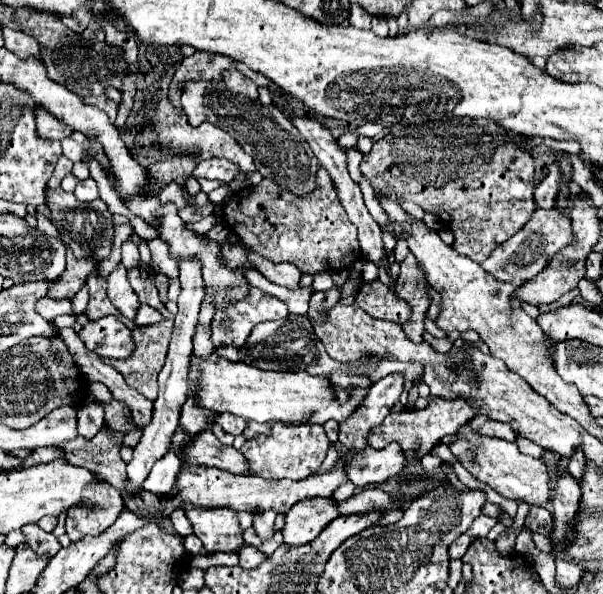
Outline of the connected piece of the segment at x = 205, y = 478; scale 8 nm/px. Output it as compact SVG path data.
M337 459L337 465L331 473L325 475L311 475L305 481L269 481L263 477L245 477L245 475L233 475L225 473L221 469L209 469L209 467L181 467L181 473L177 475L177 487L179 493L175 497L167 495L161 499L163 517L169 517L173 509L183 507L187 503L197 507L231 507L235 511L251 511L251 513L263 513L263 511L279 511L287 513L295 503L309 499L309 497L331 497L333 491L347 483L345 477L345 465Z

